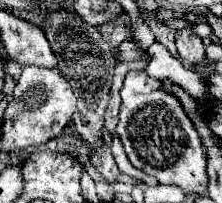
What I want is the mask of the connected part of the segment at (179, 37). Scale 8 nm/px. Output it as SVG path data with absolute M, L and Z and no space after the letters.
M184 29L184 31L176 33L176 49L178 49L180 59L188 61L190 65L198 65L206 59L202 39L196 37L190 29Z

